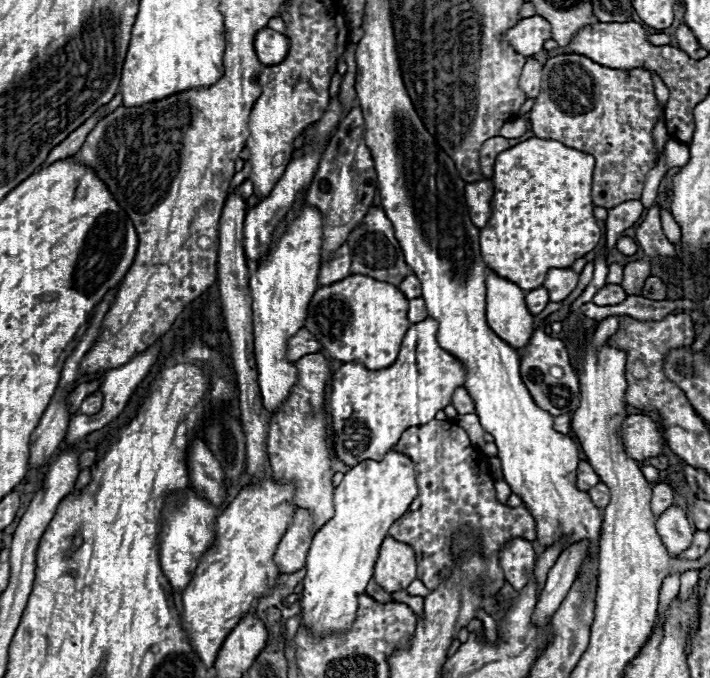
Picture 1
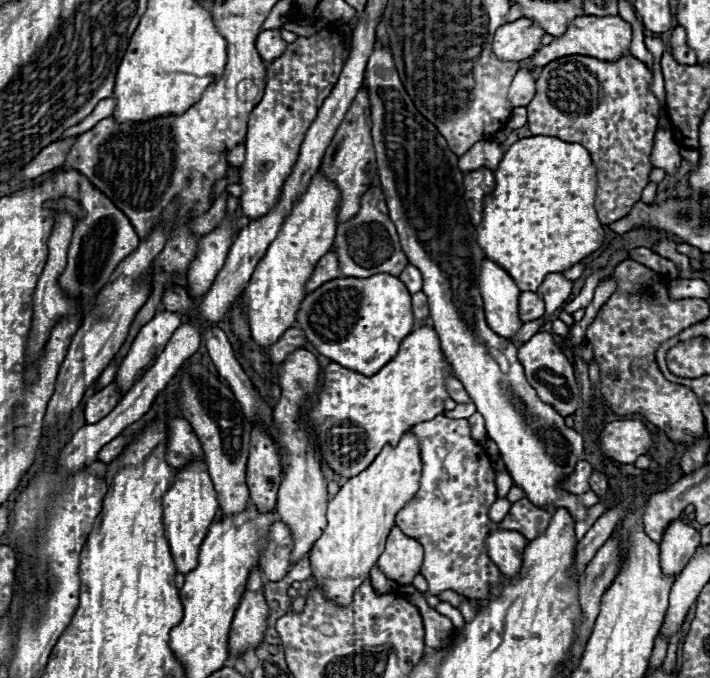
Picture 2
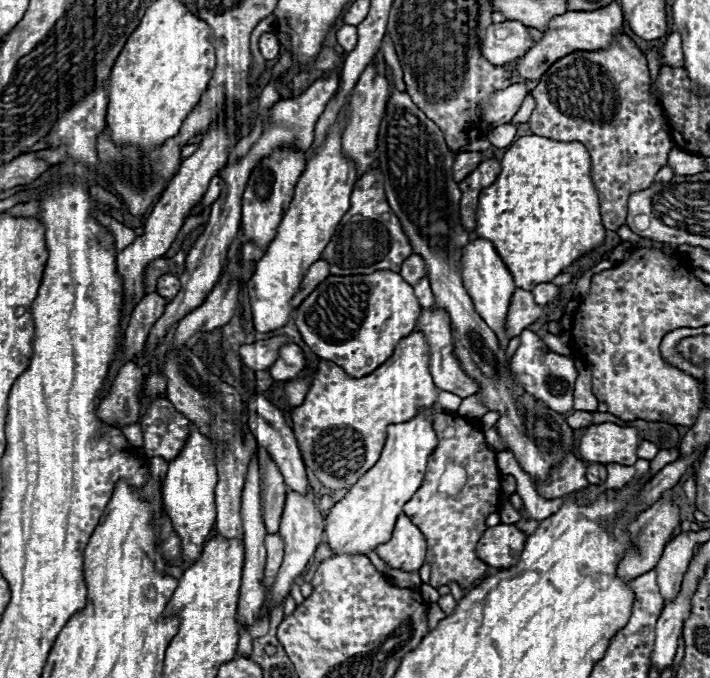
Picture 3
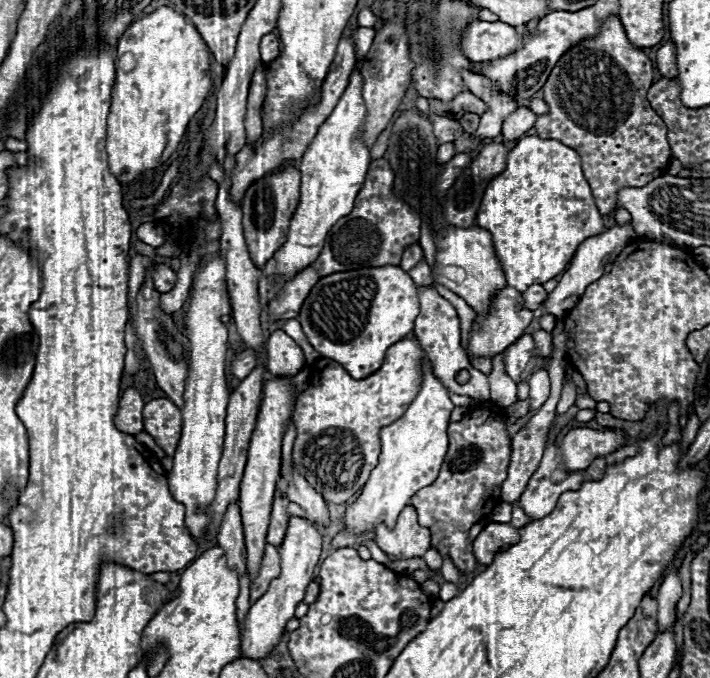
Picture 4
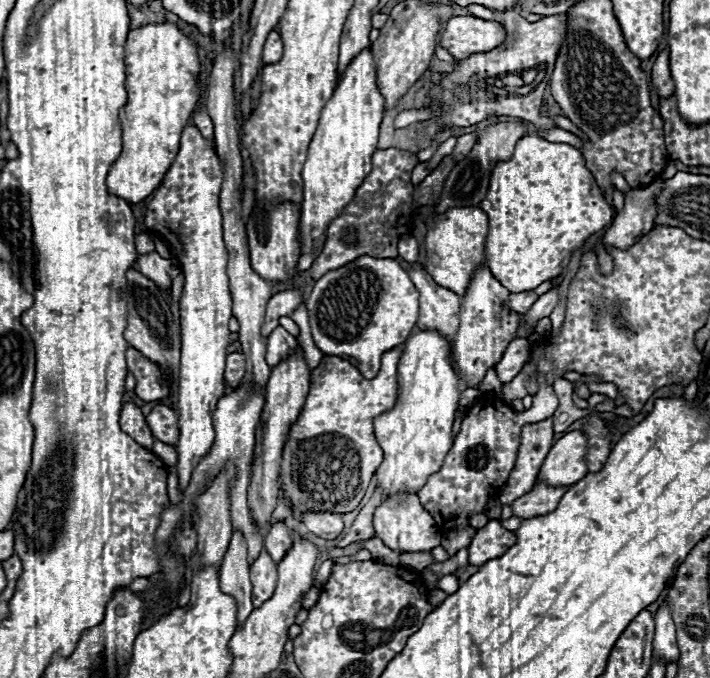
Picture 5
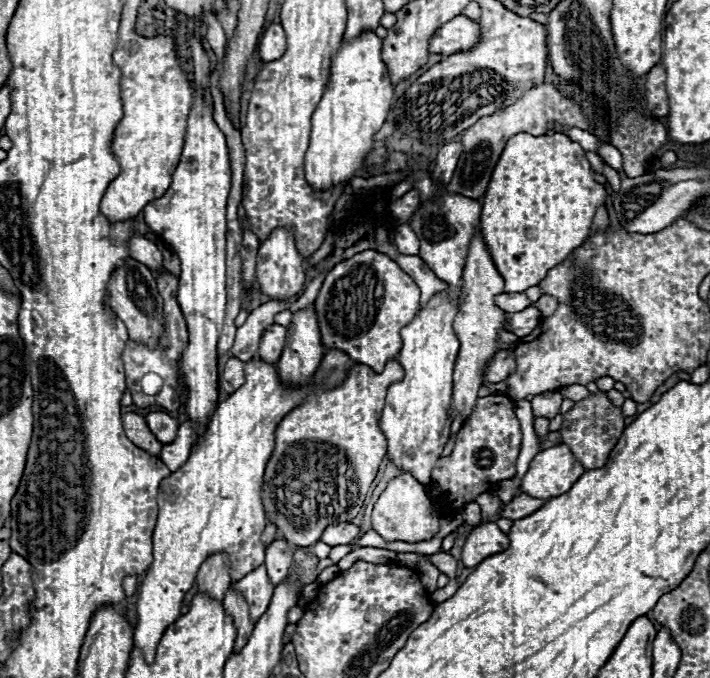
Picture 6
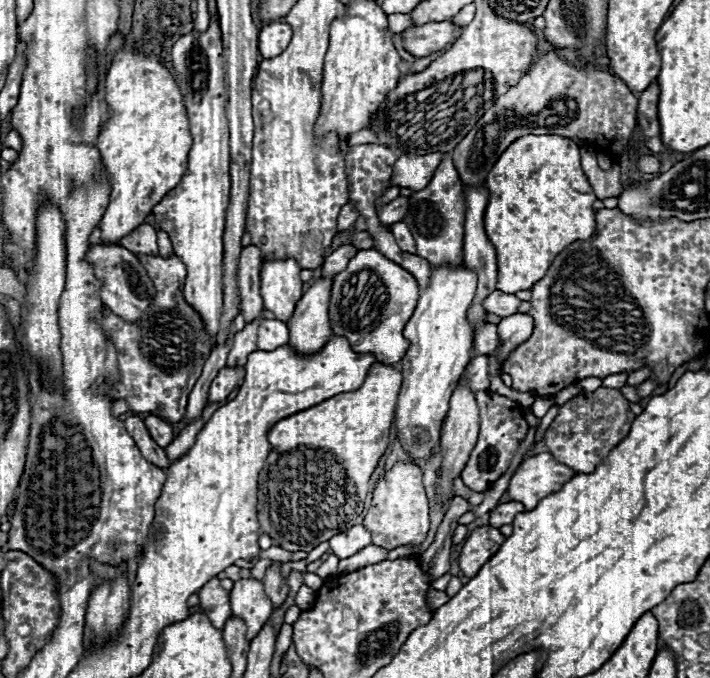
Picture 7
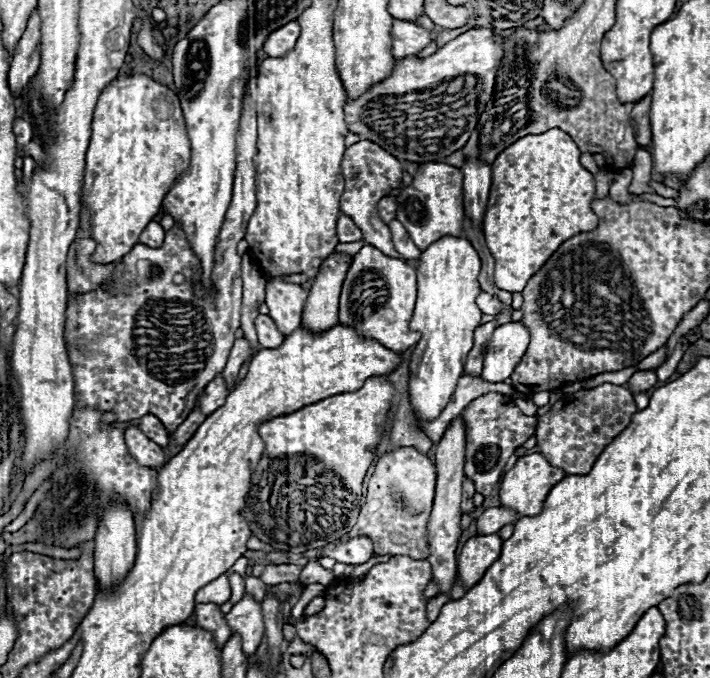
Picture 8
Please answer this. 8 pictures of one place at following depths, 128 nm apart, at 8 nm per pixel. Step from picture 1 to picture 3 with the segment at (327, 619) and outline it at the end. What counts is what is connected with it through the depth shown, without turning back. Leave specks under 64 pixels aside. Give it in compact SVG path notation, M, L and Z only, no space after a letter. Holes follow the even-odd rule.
M434 408L420 410L408 422L392 424L388 428L388 438L380 460L364 476L360 476L354 486L350 486L348 494L340 502L330 508L324 536L334 556L366 556L390 540L396 518L402 514L402 506L412 498L416 488L420 488L426 474L428 456L432 454L432 448L436 448L436 434L432 432L432 424L428 420L430 414L434 414Z

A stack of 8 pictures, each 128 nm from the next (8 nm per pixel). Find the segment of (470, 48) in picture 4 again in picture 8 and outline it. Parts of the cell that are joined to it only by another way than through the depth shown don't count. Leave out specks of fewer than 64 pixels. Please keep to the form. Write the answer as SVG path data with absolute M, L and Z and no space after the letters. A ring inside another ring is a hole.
M394 20L394 26L392 26L392 46L394 46L394 50L392 50L392 54L396 58L418 54L432 40L436 40L436 36L438 36L438 28L434 28L430 32L430 30L418 26L414 22Z

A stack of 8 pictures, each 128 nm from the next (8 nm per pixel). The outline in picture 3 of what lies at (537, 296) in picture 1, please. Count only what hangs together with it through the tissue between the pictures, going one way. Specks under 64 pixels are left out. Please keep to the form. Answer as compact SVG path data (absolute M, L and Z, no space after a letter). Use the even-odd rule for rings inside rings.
M516 290L510 310L508 310L508 318L506 318L506 334L510 338L518 336L522 330L526 330L530 324L534 324L540 316L542 316L542 306L538 306L534 302L534 296L526 290Z

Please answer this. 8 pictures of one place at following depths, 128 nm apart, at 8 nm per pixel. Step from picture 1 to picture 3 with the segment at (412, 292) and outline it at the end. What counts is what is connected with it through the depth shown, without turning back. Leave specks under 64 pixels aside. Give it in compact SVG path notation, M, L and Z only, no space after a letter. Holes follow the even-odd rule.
M416 254L408 256L408 258L404 260L404 264L402 264L400 274L402 274L402 278L404 278L408 284L412 284L412 286L418 284L418 280L424 278L424 262L420 260L420 256L416 256Z

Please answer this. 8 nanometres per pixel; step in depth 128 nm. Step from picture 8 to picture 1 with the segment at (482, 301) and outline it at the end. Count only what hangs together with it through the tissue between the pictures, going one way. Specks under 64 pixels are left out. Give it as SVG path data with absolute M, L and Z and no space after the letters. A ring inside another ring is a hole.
M550 268L544 280L544 288L550 292L552 302L562 302L572 294L578 284L578 274L572 268Z

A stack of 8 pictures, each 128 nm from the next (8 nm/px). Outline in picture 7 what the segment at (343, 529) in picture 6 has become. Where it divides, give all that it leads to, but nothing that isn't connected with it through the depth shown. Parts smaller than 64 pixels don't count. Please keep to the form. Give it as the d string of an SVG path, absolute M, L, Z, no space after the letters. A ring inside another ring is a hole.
M356 524L356 526L348 528L346 532L332 536L328 540L328 544L330 544L330 550L342 560L342 558L356 554L360 548L368 546L370 544L370 532L362 524Z

